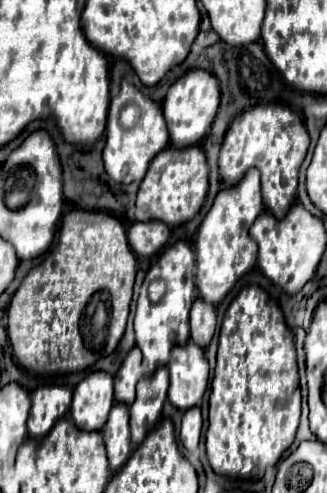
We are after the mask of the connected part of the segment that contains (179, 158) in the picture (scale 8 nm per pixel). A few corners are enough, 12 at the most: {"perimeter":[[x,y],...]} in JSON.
{"perimeter":[[167,147],[141,181],[135,219],[177,227],[209,189],[201,147]]}

